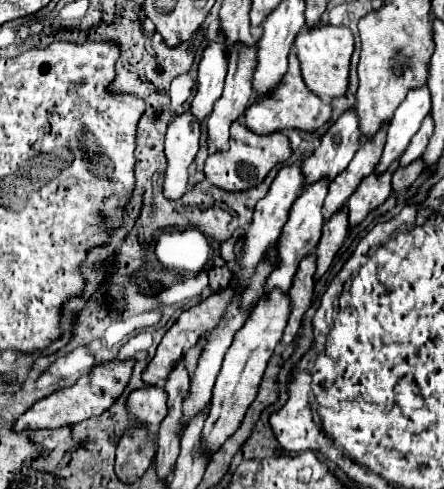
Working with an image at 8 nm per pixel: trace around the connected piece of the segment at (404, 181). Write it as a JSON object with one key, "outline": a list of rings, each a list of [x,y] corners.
{"outline":[[[415,159],[415,161],[409,163],[407,167],[399,167],[399,169],[393,173],[393,191],[399,193],[403,187],[409,187],[409,185],[419,177],[421,171],[423,171],[423,161],[421,161],[421,159]]]}

